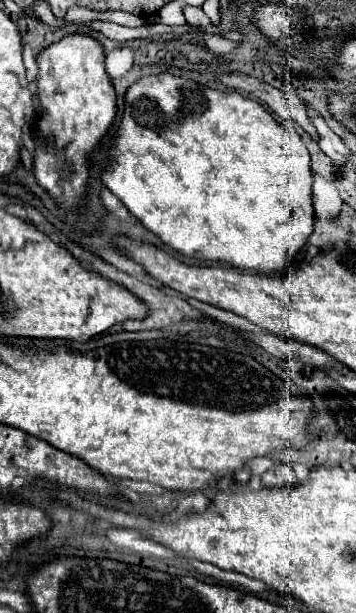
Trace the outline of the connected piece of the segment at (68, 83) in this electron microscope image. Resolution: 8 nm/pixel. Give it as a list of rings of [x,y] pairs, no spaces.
[[[66,36],[50,46],[46,46],[38,58],[38,78],[36,78],[36,88],[38,88],[38,120],[36,120],[36,148],[34,148],[34,176],[40,186],[44,186],[50,196],[66,210],[72,210],[88,182],[88,156],[100,142],[100,138],[106,134],[108,126],[112,124],[116,116],[116,94],[110,76],[106,74],[106,64],[104,64],[104,46],[92,38],[92,36]]]

